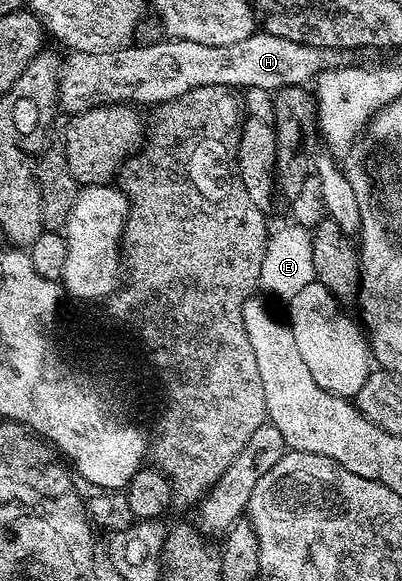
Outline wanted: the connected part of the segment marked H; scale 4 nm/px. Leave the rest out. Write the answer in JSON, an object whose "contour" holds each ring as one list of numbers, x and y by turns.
{"contour":[[258,30,243,42,231,46,203,46,161,38,158,44,141,44,116,48,103,54,74,52,64,61,61,83,57,85,59,104,66,113,76,114,97,108,101,104,134,102,156,106,174,100,199,86,223,86,234,90,263,87,270,90,296,88,316,81,331,68,343,68,350,63,348,51,339,48,316,48,287,38,272,36]]}

